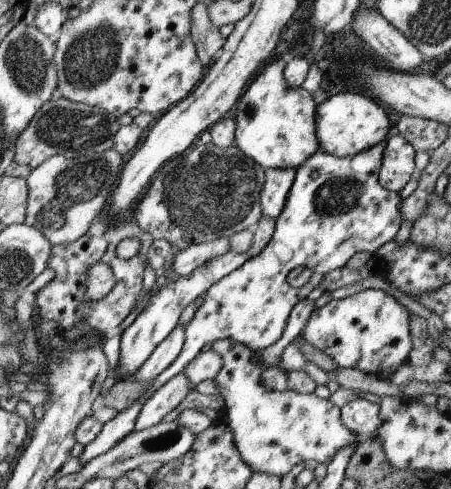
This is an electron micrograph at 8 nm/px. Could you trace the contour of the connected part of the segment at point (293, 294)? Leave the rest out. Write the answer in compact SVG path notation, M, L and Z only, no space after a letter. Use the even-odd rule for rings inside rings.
M386 138L350 159L336 158L319 150L296 169L269 243L258 256L248 258L204 293L202 305L183 329L183 345L177 359L151 382L141 398L101 425L96 440L84 446L77 457L80 464L107 453L134 431L136 417L144 403L182 371L204 345L218 339L231 339L252 352L273 345L282 336L294 305L305 299L325 274L342 268L355 253L365 251L374 255L383 244L394 239L401 223L399 193L383 189L377 181L385 141ZM296 267L310 269L312 276L305 285L293 289L286 283L286 276Z

